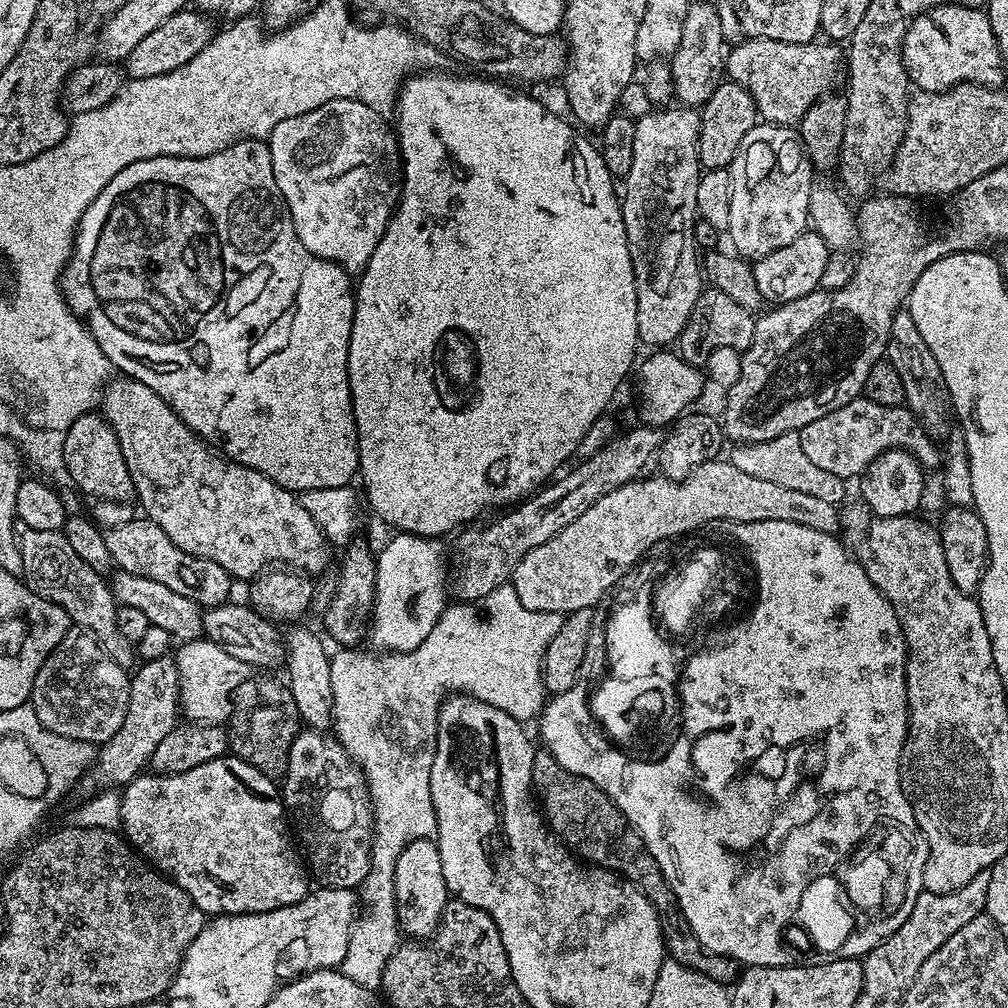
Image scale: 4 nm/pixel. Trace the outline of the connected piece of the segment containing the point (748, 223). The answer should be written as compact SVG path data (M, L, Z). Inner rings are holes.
M757 123L746 138L742 138L740 149L732 159L728 177L730 178L730 216L726 235L732 239L731 247L741 257L759 258L782 246L790 246L809 227L808 199L814 187L813 173L808 158L804 154L799 135L791 127L778 124Z

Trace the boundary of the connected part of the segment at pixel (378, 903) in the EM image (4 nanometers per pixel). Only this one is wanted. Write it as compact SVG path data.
M511 583L498 586L486 598L478 598L471 602L452 602L444 609L444 613L438 618L434 630L426 634L426 642L409 652L394 652L391 654L372 654L376 656L363 656L360 650L336 650L330 656L330 686L332 687L332 724L335 739L348 751L353 760L360 765L360 771L364 774L364 780L368 783L368 795L372 798L372 817L374 818L374 830L372 831L372 853L370 854L370 870L358 889L358 900L362 905L362 911L357 915L356 922L352 926L350 942L346 946L346 958L342 958L339 971L344 973L350 982L354 982L360 988L380 988L382 974L386 970L386 962L396 952L402 943L400 923L396 921L396 897L392 895L392 879L394 868L398 862L398 854L406 850L406 846L415 840L430 840L436 834L436 815L434 814L434 802L430 798L430 770L434 766L434 754L436 753L436 731L438 730L438 714L440 705L449 694L467 694L490 702L490 706L498 706L498 710L506 710L514 719L528 722L528 719L539 717L546 703L546 689L544 686L544 655L558 630L564 625L564 616L559 612L539 612L538 610L526 610L522 606L522 598L512 589Z

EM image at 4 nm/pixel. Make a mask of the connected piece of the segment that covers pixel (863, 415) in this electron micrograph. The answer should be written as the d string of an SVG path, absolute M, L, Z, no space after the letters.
M857 398L846 402L846 406L838 406L838 410L830 414L822 414L822 418L800 429L798 435L806 458L810 458L814 466L841 478L863 477L870 462L891 448L909 452L925 470L939 469L942 464L942 452L937 441L928 435L927 430L921 427L916 417L904 406L882 406L878 402Z

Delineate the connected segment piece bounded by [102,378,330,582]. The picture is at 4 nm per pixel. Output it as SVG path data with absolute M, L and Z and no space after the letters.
M131 378L116 379L113 379L102 393L102 415L114 430L114 434L118 438L118 446L122 446L122 458L126 458L126 470L130 470L130 478L136 487L135 499L140 500L139 507L141 509L144 507L148 511L145 512L147 519L153 520L158 526L162 526L162 530L166 530L166 538L170 538L170 542L174 542L174 546L186 550L186 554L191 556L201 556L207 560L218 562L218 566L226 569L229 576L237 581L244 580L244 582L251 581L252 577L260 575L269 566L287 566L289 569L305 574L317 574L316 572L322 571L327 566L328 551L330 551L329 542L324 537L323 530L314 522L314 518L310 518L310 514L306 514L306 508L300 504L297 493L278 486L270 478L266 478L266 474L262 474L258 470L225 459L219 451L213 450L195 432L189 430L186 422L182 422L182 418L176 411L161 396L154 394L154 390L150 390L150 386Z

